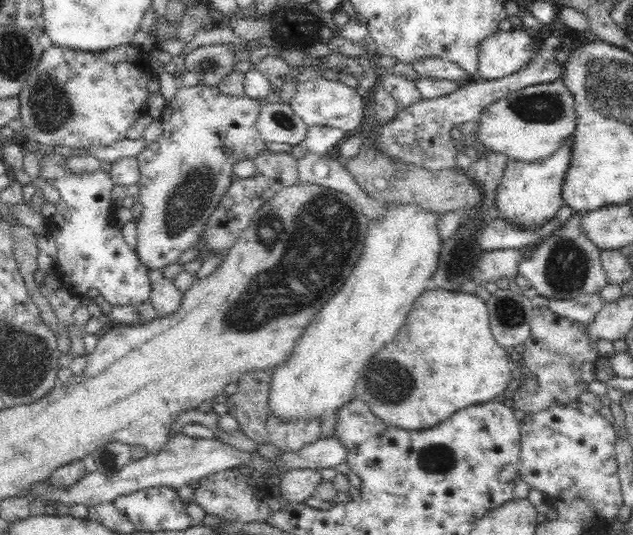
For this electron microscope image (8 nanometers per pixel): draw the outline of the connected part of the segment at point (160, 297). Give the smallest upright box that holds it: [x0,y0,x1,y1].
[148,269,181,317]

